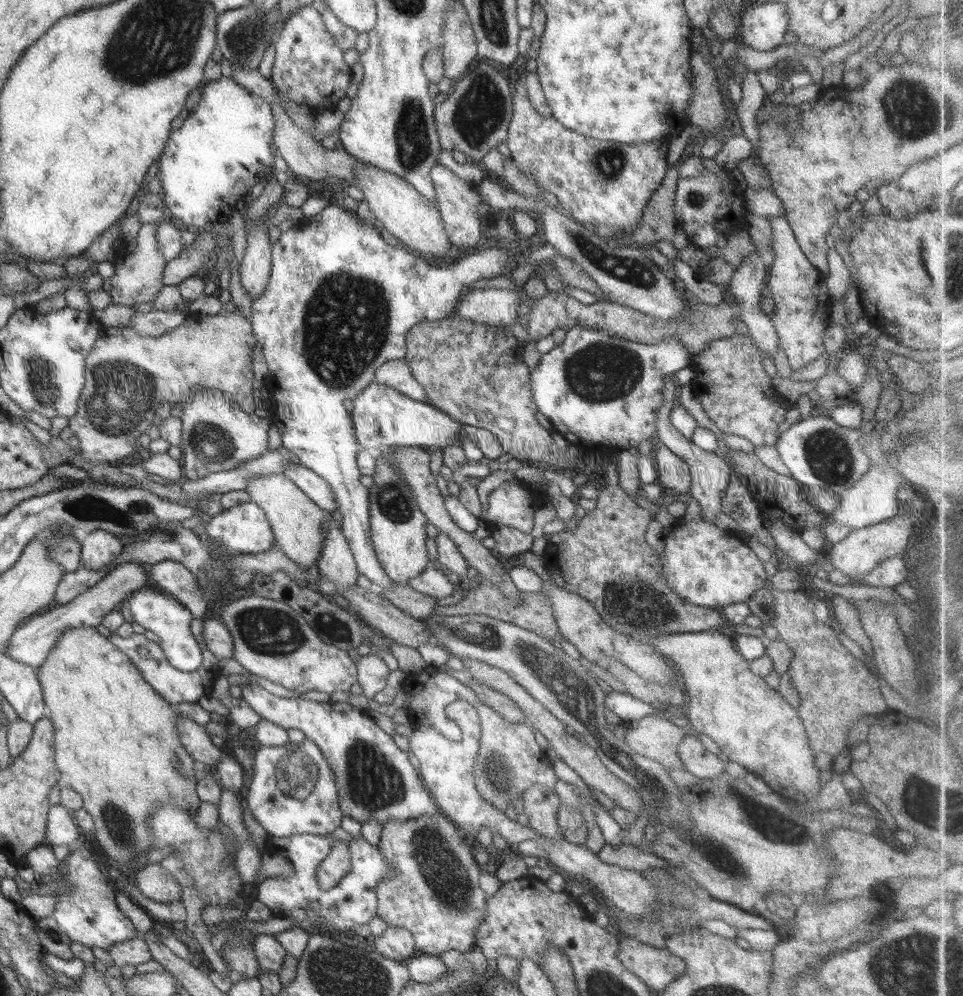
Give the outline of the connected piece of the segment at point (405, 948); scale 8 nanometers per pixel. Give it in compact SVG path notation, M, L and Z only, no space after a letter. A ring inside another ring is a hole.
M397 926L388 927L382 936L375 937L371 941L374 950L399 963L416 954L412 933Z

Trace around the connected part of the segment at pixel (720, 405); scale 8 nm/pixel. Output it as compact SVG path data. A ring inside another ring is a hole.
M733 335L707 344L695 357L691 356L690 366L696 371L694 382L690 385L694 394L700 398L702 408L716 426L726 434L742 436L755 446L775 446L779 439L778 426L786 420L788 404L778 396L773 398L773 384L770 375L762 365L763 353L753 339L743 335Z

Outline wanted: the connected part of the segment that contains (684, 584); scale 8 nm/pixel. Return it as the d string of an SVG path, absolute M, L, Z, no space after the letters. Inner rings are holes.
M682 516L677 519L677 526L675 526L670 533L664 536L664 543L666 543L666 547L664 547L664 557L661 558L659 556L659 561L663 564L663 566L661 566L661 573L663 574L667 585L670 585L671 589L674 589L674 592L680 598L684 598L684 600L687 600L692 604L713 609L718 607L721 608L731 604L746 602L757 590L765 587L767 581L766 570L764 569L764 566L758 556L753 552L752 548L736 536L735 533L730 532L727 529L717 527L714 523L706 522L703 519L698 522L687 522L686 519L684 519L684 516Z

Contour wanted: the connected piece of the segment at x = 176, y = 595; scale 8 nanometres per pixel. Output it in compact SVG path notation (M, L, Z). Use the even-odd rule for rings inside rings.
M163 560L146 565L150 578L160 586L163 592L183 604L196 618L208 612L206 596L199 592L196 574L183 564L173 560Z

